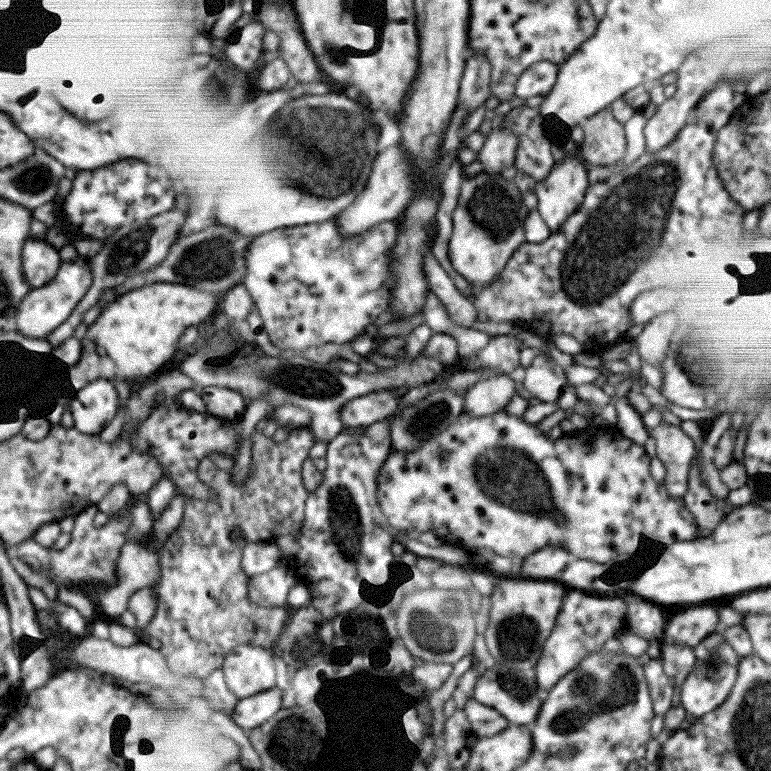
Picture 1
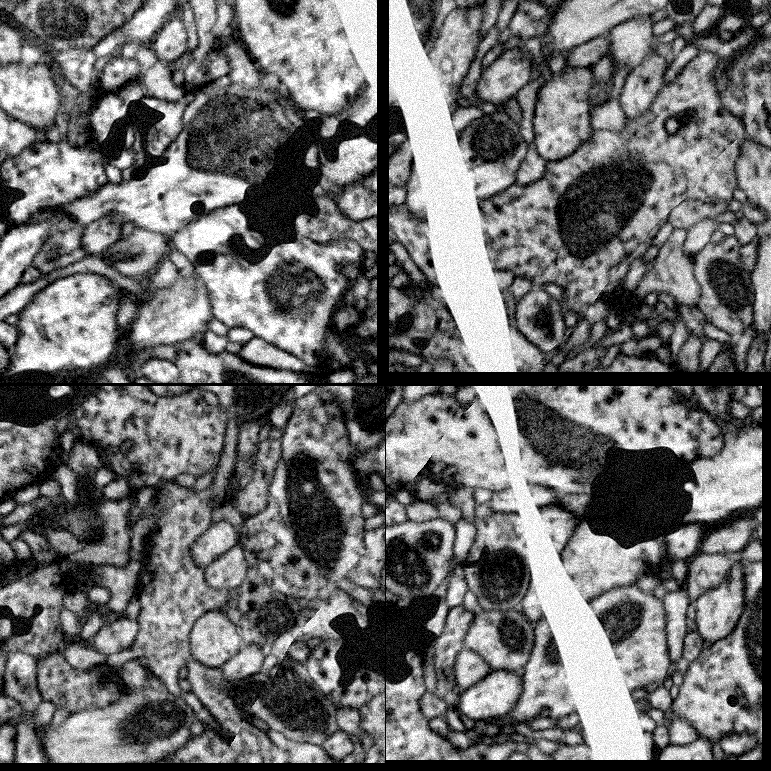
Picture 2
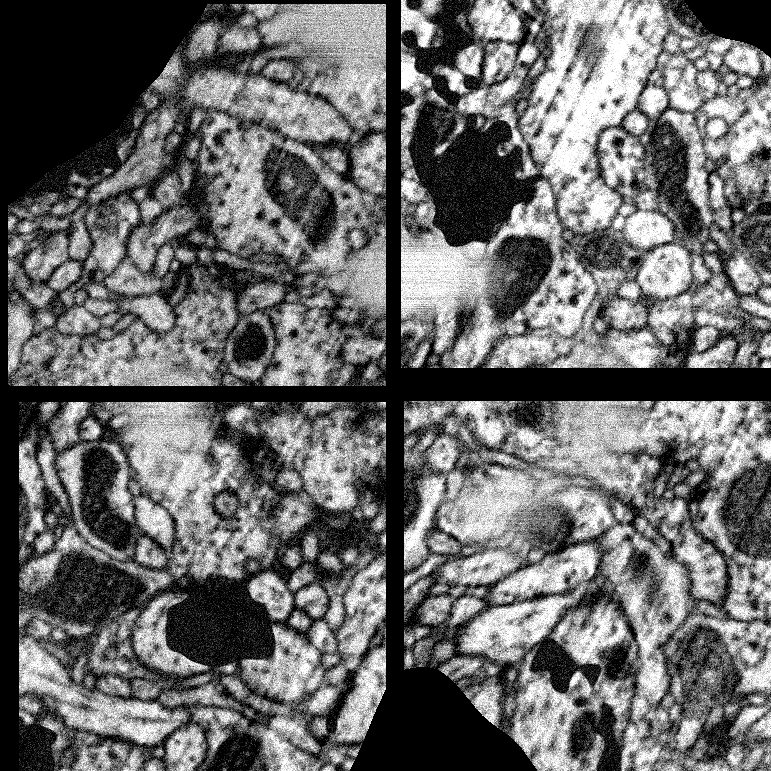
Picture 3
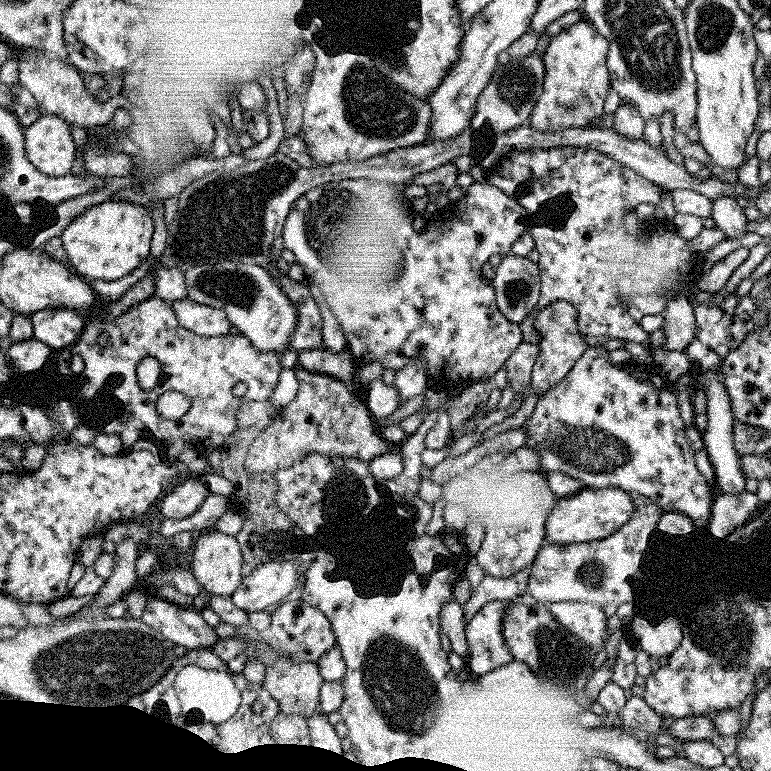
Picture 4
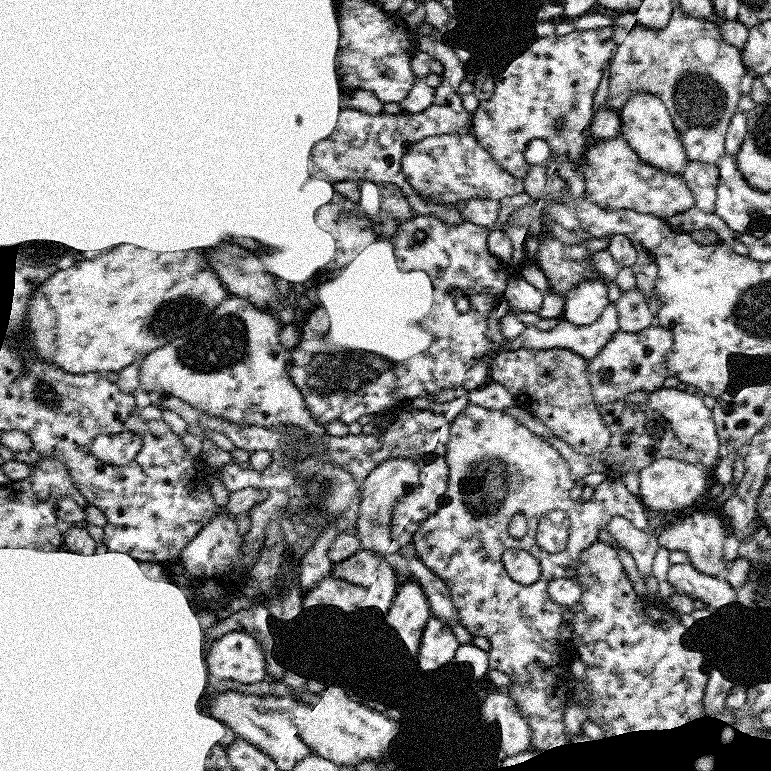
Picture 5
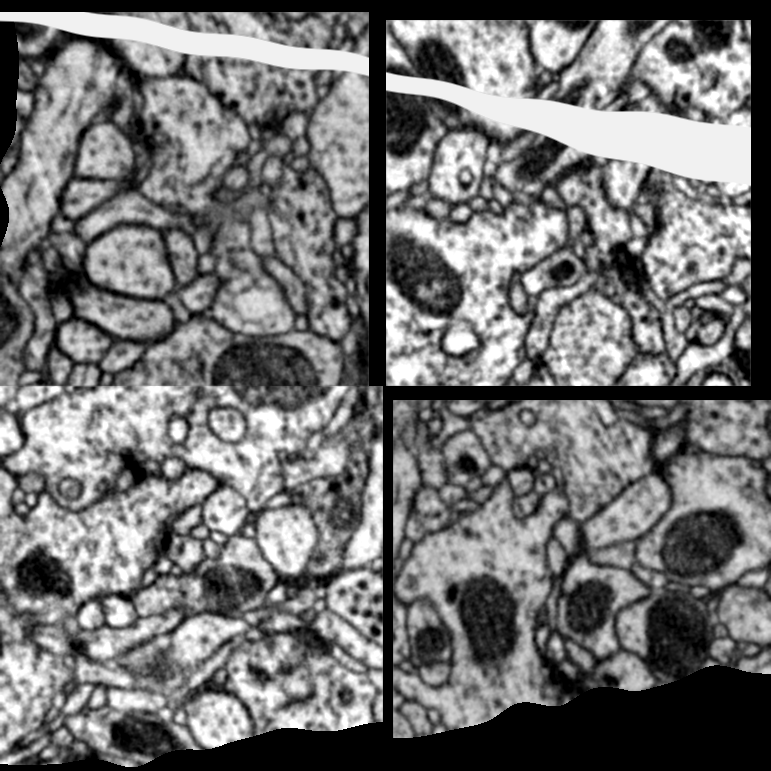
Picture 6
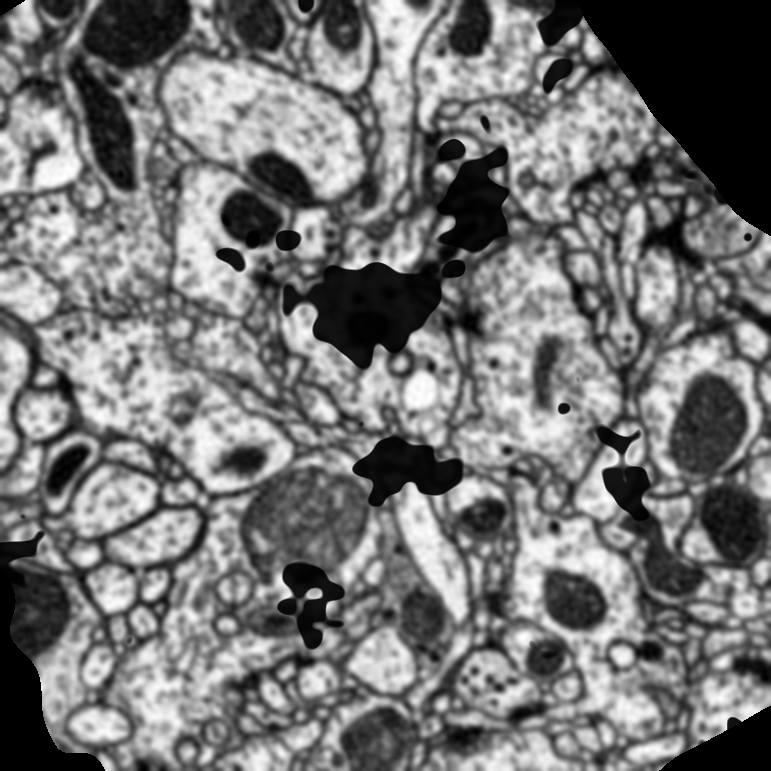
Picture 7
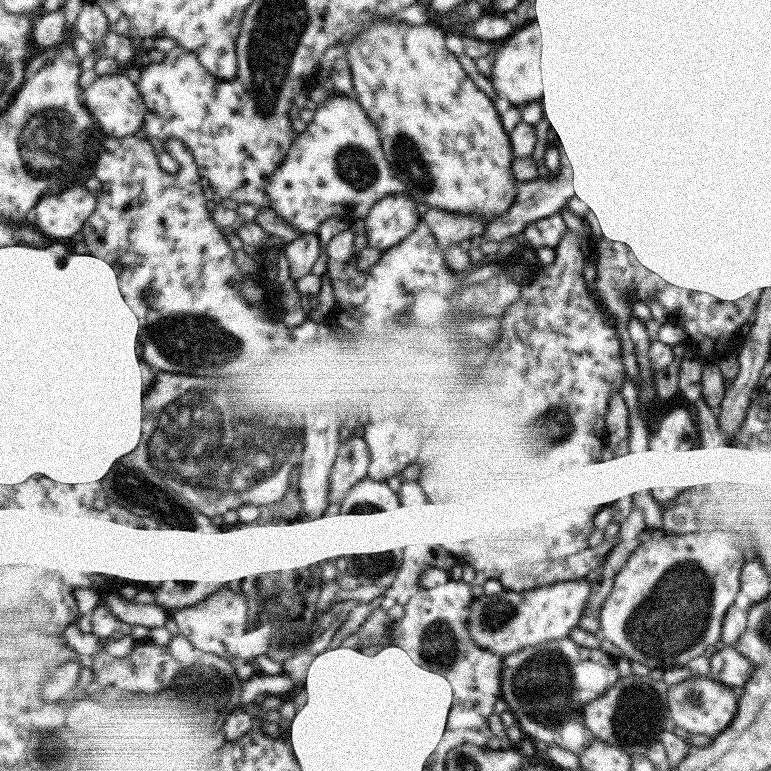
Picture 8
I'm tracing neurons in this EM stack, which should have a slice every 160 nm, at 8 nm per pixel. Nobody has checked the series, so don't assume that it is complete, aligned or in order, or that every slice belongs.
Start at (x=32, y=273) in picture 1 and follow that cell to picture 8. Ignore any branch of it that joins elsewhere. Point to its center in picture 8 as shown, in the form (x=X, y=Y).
(x=62, y=216)

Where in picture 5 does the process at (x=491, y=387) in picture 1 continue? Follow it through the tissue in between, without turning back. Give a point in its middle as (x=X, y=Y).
(x=521, y=296)

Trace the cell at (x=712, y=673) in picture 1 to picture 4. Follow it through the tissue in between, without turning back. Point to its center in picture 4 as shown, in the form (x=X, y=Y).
(x=660, y=634)

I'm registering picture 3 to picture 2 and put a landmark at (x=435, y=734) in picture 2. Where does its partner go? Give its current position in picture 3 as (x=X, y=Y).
(x=571, y=38)

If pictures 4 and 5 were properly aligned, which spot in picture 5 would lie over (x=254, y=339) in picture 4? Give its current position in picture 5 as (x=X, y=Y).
(x=455, y=439)

